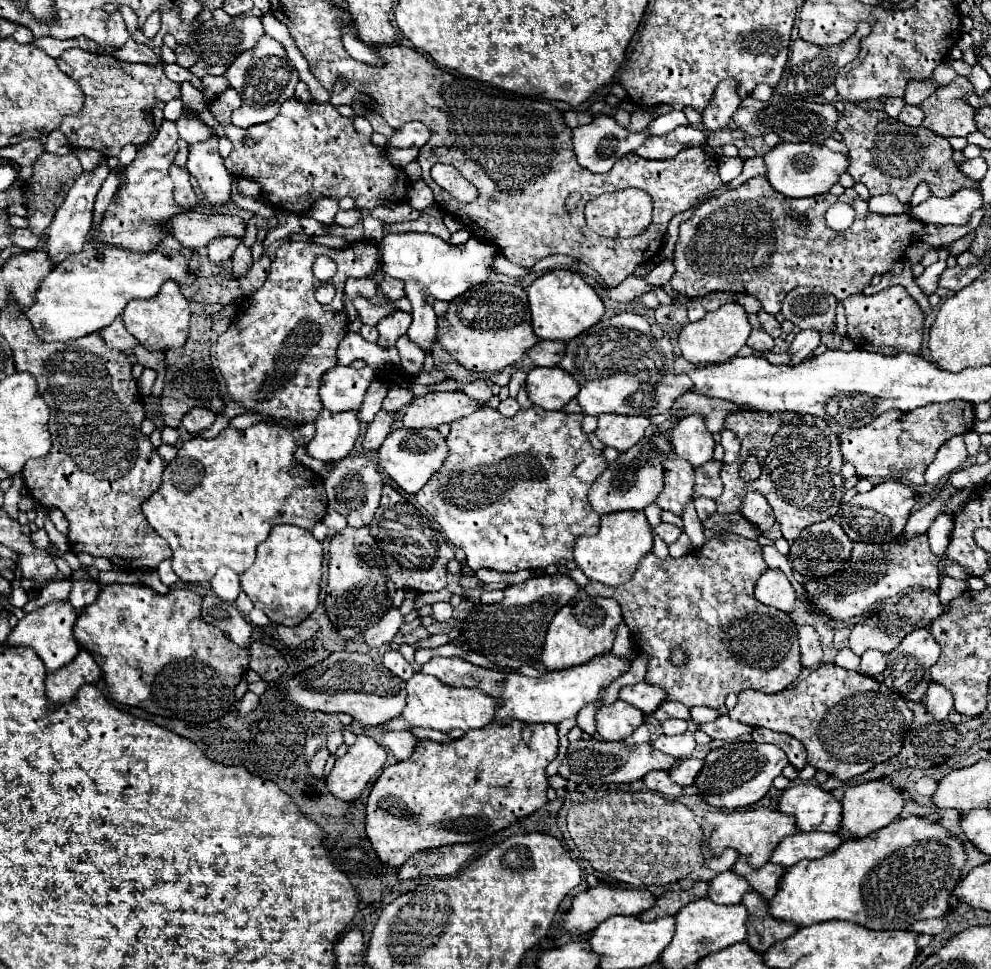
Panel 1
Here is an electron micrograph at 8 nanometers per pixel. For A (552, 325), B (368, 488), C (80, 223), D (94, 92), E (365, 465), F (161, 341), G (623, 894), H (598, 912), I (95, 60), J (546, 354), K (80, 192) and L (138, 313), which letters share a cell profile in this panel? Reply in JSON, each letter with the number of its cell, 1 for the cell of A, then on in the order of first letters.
{"A":1,"B":2,"C":3,"D":4,"E":2,"F":5,"G":6,"H":6,"I":4,"J":7,"K":3,"L":5}

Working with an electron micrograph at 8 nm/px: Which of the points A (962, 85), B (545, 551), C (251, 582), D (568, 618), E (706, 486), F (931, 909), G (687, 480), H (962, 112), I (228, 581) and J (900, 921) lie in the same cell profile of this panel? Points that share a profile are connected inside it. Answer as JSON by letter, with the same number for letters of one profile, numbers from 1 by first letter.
{"A":1,"B":2,"C":3,"D":4,"E":5,"F":6,"G":7,"H":1,"I":8,"J":6}

